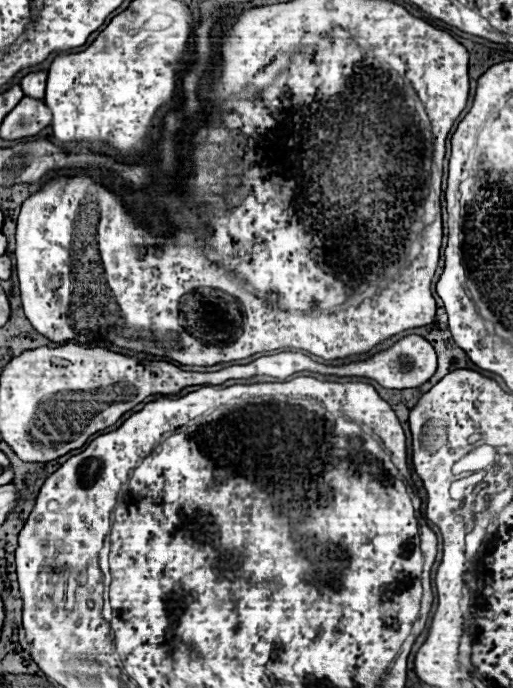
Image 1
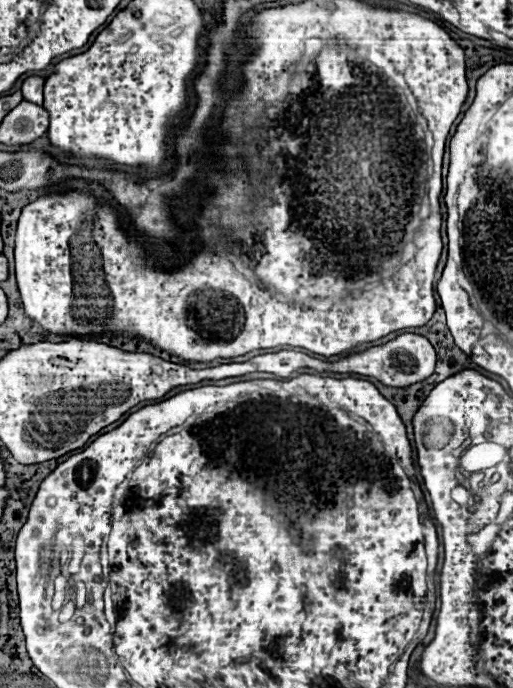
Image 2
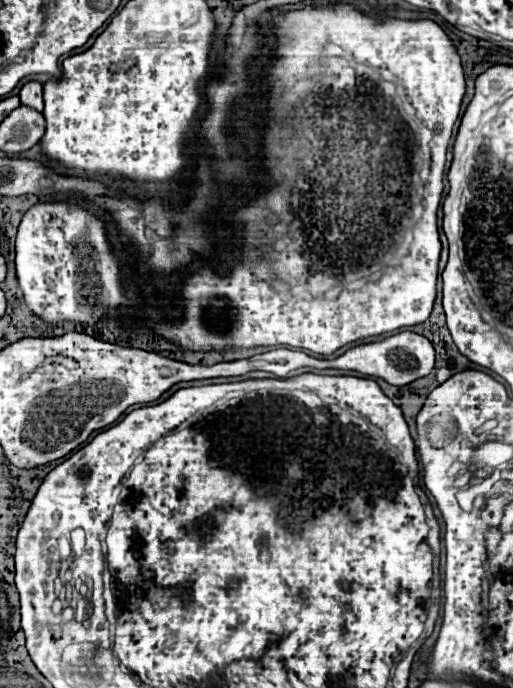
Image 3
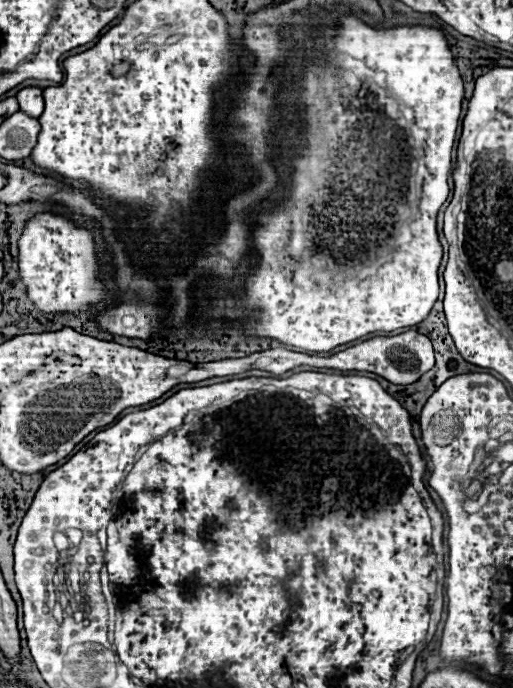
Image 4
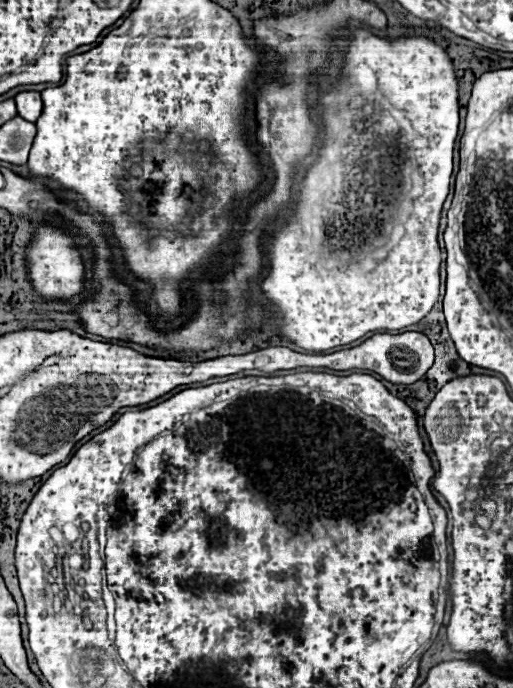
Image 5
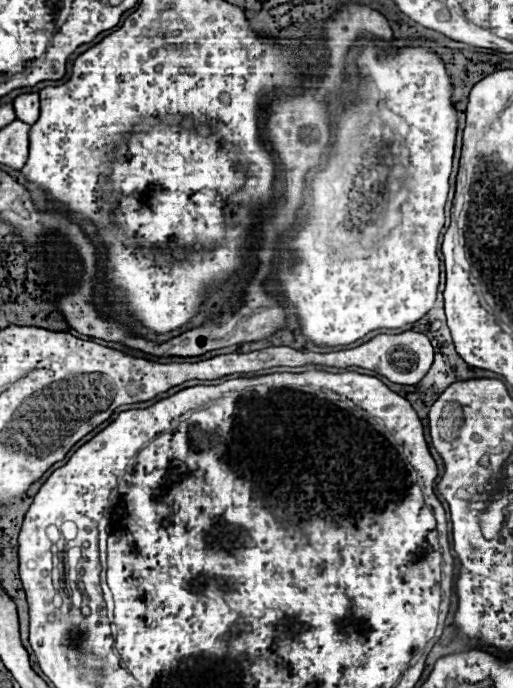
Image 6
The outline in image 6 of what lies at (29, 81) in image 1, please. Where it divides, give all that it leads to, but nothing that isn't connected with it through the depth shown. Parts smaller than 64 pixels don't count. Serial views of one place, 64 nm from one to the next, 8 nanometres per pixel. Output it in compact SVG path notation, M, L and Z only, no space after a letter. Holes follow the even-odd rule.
M20 94L14 100L14 110L16 110L16 118L26 122L26 124L34 124L40 116L40 98L38 94Z

